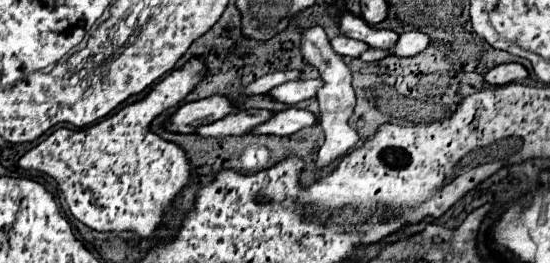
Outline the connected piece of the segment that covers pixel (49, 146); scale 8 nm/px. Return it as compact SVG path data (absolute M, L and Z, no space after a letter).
M191 59L191 65L185 65L183 69L173 71L169 77L165 77L161 83L157 83L143 101L137 101L141 105L139 109L123 107L117 113L113 113L115 117L111 115L109 119L103 119L95 125L77 129L77 131L65 129L65 127L57 129L43 143L39 143L31 151L27 151L21 157L19 167L35 169L35 171L41 171L41 173L53 177L59 185L59 189L63 191L73 217L79 219L81 223L85 223L87 227L91 227L95 231L115 231L115 233L133 231L141 237L149 237L157 231L157 227L161 223L163 209L167 209L167 205L175 199L175 195L181 193L181 189L189 183L189 175L191 175L189 161L185 159L185 153L181 151L181 147L177 147L175 143L165 143L163 139L153 135L149 131L149 123L157 115L161 115L165 109L177 105L203 79L203 75L205 75L205 65L201 65L199 59Z

